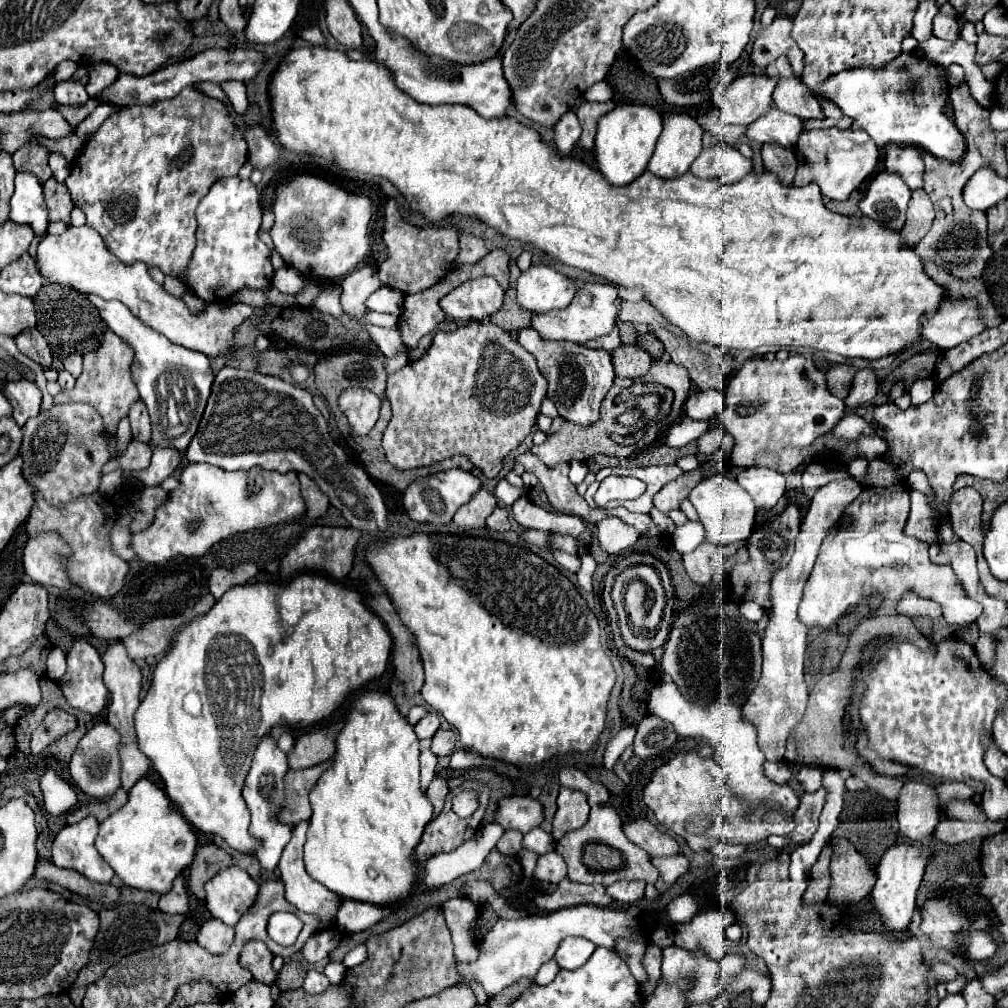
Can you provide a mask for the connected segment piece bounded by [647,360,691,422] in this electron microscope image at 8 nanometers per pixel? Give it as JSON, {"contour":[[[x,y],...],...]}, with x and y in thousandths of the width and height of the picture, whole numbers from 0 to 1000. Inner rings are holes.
{"contour":[[[650,357],[648,363],[642,369],[642,377],[648,377],[648,379],[668,387],[670,399],[668,399],[668,405],[666,405],[666,411],[664,411],[668,417],[664,417],[664,419],[672,419],[678,411],[678,399],[682,397],[684,383],[686,383],[682,367],[674,361],[670,361],[670,359]]]}

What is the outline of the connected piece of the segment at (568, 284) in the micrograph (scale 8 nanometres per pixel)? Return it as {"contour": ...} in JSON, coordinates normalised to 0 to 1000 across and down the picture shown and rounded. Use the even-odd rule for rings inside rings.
{"contour":[[[531,264],[513,276],[513,300],[527,310],[545,310],[561,306],[572,286],[561,272],[547,264]]]}

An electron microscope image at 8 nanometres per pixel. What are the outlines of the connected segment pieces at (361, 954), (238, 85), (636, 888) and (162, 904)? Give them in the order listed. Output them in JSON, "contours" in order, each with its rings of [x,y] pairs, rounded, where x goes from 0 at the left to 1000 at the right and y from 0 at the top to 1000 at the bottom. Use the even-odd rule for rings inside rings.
{"contours":[[[[356,937],[354,940],[350,940],[350,942],[340,950],[340,956],[342,956],[344,960],[350,960],[350,958],[354,958],[354,956],[360,956],[364,950],[366,950],[364,938],[362,938],[362,937]]],[[[223,81],[223,83],[219,83],[221,85],[221,89],[225,91],[225,95],[227,95],[227,99],[229,99],[229,103],[231,103],[231,107],[233,107],[233,111],[237,113],[237,115],[241,115],[243,111],[245,111],[245,95],[243,95],[243,85],[241,85],[241,81]]],[[[614,873],[606,877],[606,889],[616,895],[626,895],[626,893],[636,893],[640,885],[640,877],[634,875],[624,875],[624,873]]],[[[176,869],[172,883],[162,887],[158,893],[158,903],[166,907],[188,907],[188,887],[184,879],[184,871]]]]}

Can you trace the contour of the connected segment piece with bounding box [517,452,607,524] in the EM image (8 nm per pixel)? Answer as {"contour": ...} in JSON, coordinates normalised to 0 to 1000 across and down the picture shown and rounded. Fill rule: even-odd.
{"contour":[[[519,448],[513,454],[513,460],[519,460],[521,466],[529,468],[535,478],[539,480],[540,488],[549,504],[559,508],[559,510],[568,510],[574,512],[576,516],[590,520],[596,514],[602,512],[602,506],[586,506],[584,500],[580,498],[578,492],[572,490],[570,482],[566,480],[563,468],[564,468],[564,460],[553,460],[551,464],[543,464],[543,460],[539,460],[531,450],[527,448]]]}

